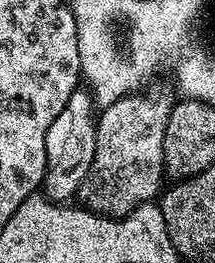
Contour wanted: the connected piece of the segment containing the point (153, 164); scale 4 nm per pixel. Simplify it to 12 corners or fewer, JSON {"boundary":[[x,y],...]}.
{"boundary":[[118,98],[99,113],[78,193],[99,216],[161,195],[174,100]]}

